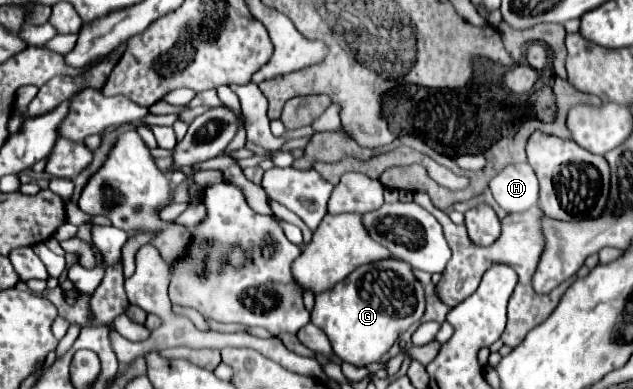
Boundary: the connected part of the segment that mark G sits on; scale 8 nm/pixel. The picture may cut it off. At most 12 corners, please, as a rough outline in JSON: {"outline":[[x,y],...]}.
{"outline":[[399,258],[315,296],[311,322],[353,366],[379,362],[425,312]]}

